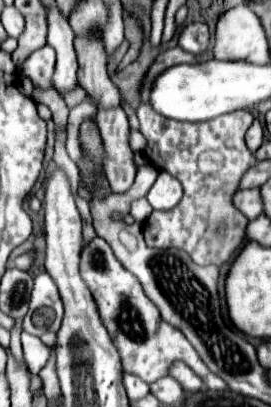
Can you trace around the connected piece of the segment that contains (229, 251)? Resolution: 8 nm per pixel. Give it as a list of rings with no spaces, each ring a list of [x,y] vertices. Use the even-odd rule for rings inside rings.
[[[149,102],[141,104],[137,108],[139,116],[139,132],[145,136],[147,146],[145,146],[145,158],[149,164],[153,164],[157,170],[169,172],[175,176],[181,186],[183,186],[183,198],[181,202],[167,210],[167,212],[153,212],[145,222],[143,222],[143,234],[145,242],[151,248],[179,248],[187,252],[195,264],[199,266],[217,266],[221,268],[223,264],[231,262],[239,250],[247,244],[247,224],[249,220],[235,208],[233,196],[239,192],[239,180],[247,172],[247,168],[255,166],[255,154],[247,148],[245,144],[245,132],[253,124],[253,116],[247,110],[223,114],[219,118],[193,124],[193,122],[181,122],[181,120],[171,120],[165,116],[159,116]]]

